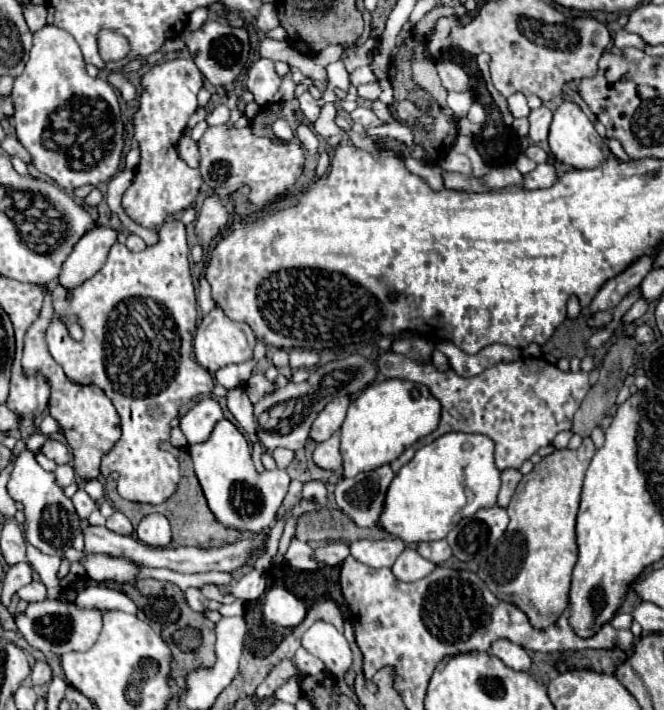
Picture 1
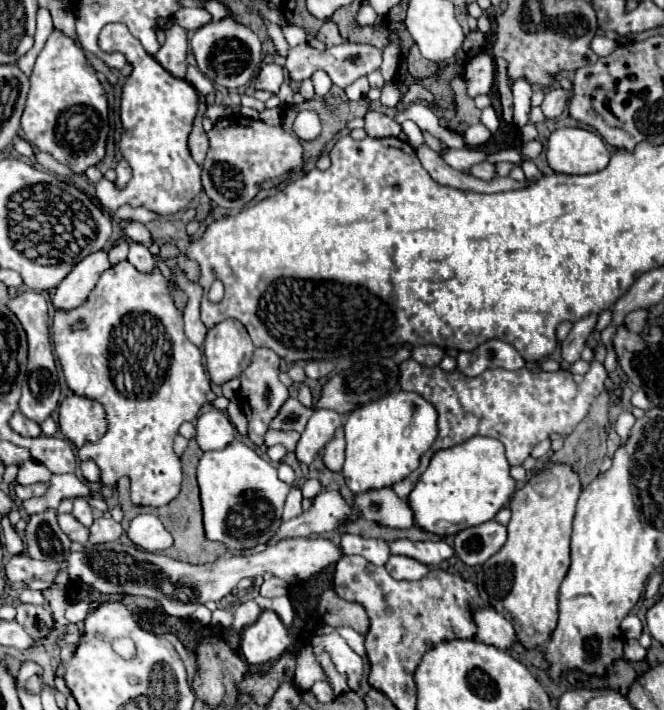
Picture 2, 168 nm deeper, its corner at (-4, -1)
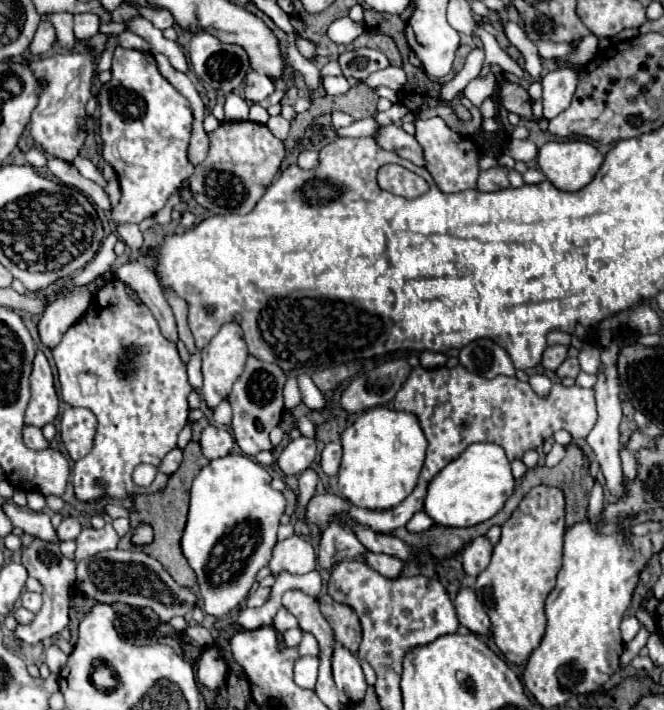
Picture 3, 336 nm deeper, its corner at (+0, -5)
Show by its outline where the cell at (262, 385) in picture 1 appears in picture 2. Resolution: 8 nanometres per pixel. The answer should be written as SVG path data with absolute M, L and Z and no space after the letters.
M256 348L252 362L248 368L240 374L240 388L238 388L238 402L246 414L248 420L248 438L256 444L262 446L264 434L268 430L270 420L276 416L276 412L282 408L282 404L288 400L288 388L280 382L280 358L268 350L268 348Z

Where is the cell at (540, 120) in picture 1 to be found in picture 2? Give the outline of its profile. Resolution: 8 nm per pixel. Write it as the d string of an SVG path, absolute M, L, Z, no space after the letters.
M550 88L544 96L544 102L542 102L542 110L544 110L544 116L546 118L558 118L566 104L568 104L568 98L570 98L570 92L564 90L564 88Z

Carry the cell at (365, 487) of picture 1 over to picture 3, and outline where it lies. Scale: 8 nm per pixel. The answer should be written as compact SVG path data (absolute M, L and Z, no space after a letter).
M416 512L416 514L410 518L410 522L406 524L406 528L408 528L410 532L424 532L424 530L428 530L430 526L434 526L434 522L430 520L430 516L428 516L426 512Z

